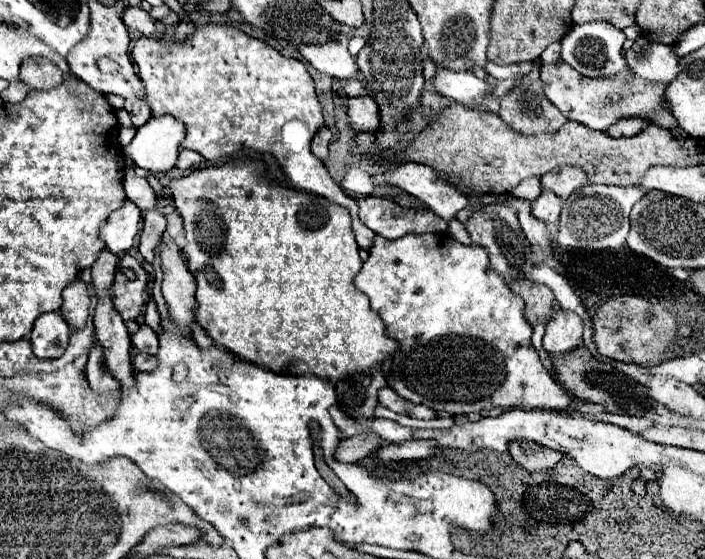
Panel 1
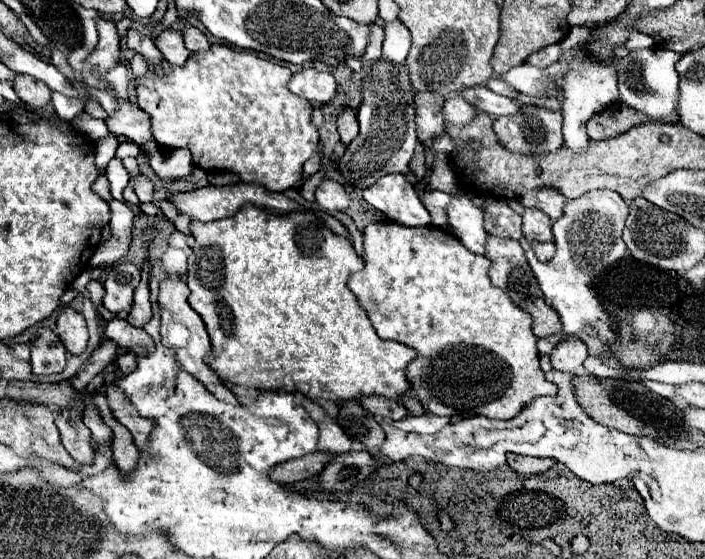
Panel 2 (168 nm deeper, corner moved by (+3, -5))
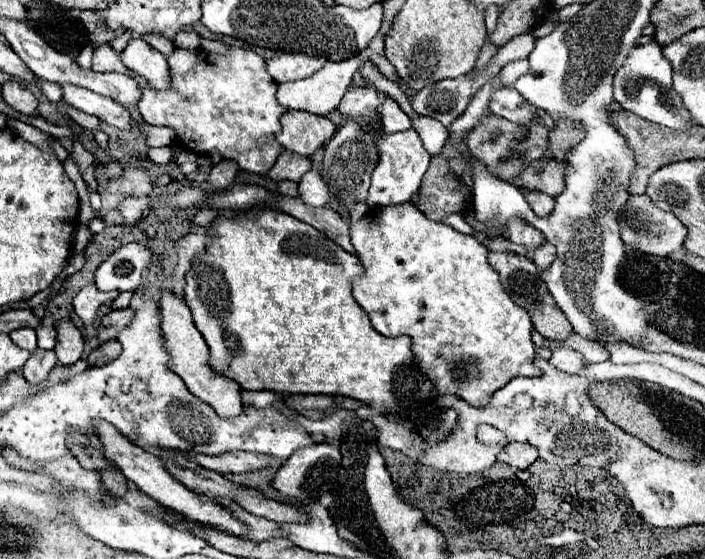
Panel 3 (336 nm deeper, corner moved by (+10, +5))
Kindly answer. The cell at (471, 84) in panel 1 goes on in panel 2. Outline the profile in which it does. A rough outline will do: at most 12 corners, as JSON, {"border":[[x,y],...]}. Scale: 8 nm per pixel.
{"border":[[485,86],[461,90],[477,110],[497,116],[517,116],[515,100]]}

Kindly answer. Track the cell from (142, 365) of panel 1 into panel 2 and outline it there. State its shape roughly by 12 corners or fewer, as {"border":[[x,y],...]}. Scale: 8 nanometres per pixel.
{"border":[[123,352],[117,358],[119,374],[127,376],[135,366],[135,354]]}

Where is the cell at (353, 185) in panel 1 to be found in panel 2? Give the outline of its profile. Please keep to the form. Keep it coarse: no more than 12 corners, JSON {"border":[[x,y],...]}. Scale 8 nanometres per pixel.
{"border":[[323,180],[315,202],[327,212],[345,212],[351,196],[339,182]]}

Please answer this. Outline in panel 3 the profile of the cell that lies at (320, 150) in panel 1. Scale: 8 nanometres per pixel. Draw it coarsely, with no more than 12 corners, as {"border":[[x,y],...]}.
{"border":[[284,150],[268,176],[298,182],[312,168],[306,156]]}

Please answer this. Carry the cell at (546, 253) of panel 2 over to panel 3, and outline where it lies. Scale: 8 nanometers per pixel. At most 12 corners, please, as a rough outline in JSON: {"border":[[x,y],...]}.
{"border":[[550,242],[534,250],[534,262],[548,268],[556,258],[556,250]]}

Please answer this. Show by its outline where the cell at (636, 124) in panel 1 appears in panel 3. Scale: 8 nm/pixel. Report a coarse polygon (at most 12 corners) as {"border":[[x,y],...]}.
{"border":[[556,122],[550,130],[550,152],[564,160],[562,150],[584,138],[582,126]]}

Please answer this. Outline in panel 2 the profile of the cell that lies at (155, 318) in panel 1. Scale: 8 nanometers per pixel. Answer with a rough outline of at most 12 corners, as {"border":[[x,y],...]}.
{"border":[[143,282],[125,318],[131,326],[145,326],[151,318],[149,288]]}

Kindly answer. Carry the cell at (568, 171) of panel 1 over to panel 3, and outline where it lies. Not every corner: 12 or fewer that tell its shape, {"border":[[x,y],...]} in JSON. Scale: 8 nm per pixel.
{"border":[[530,190],[524,194],[538,216],[548,216],[554,208],[554,198]]}

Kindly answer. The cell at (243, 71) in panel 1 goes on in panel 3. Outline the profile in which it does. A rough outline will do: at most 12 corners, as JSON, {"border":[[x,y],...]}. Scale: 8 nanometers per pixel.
{"border":[[198,50],[148,124],[266,174],[286,108],[254,50]]}

